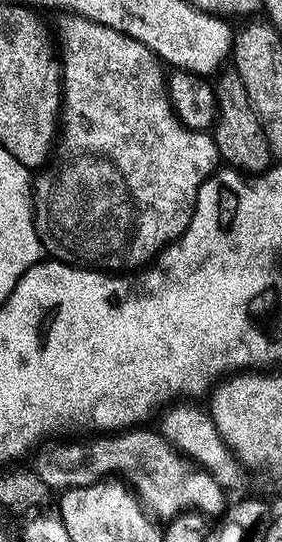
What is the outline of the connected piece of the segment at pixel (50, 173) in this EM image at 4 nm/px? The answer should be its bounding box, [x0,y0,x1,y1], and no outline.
[33,16,221,263]

